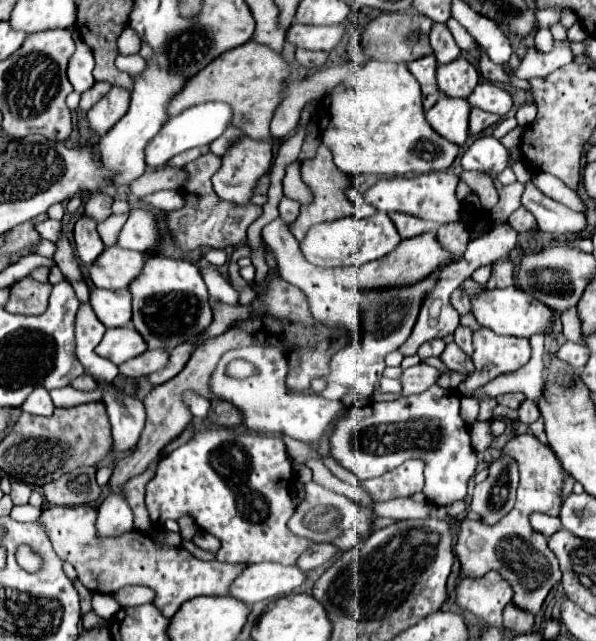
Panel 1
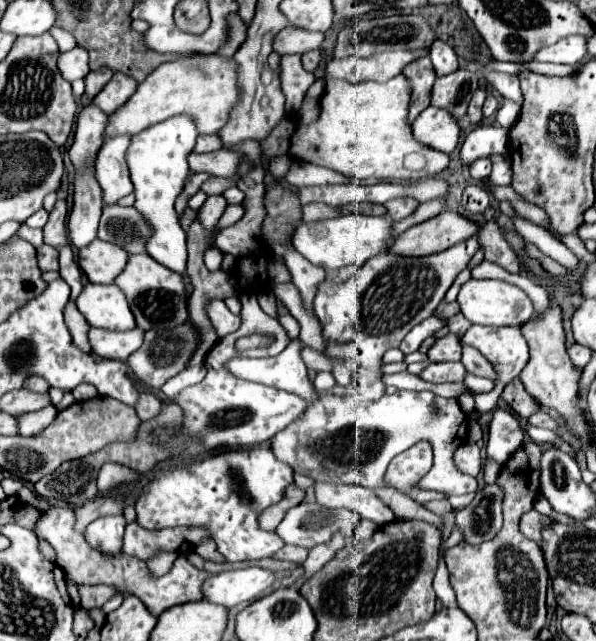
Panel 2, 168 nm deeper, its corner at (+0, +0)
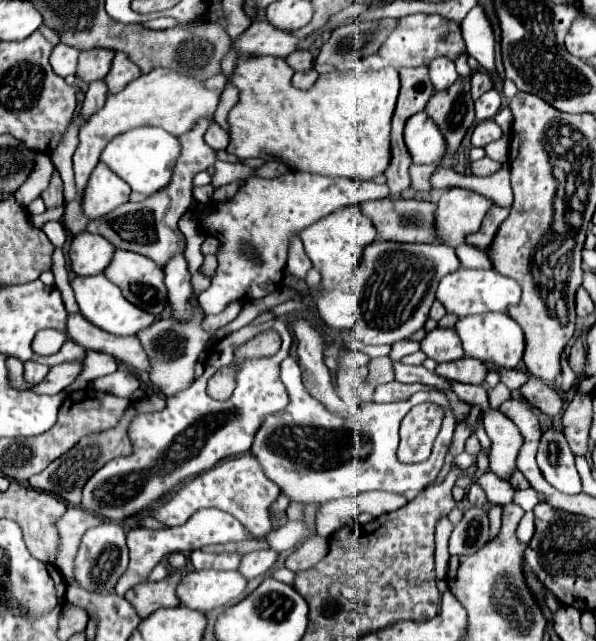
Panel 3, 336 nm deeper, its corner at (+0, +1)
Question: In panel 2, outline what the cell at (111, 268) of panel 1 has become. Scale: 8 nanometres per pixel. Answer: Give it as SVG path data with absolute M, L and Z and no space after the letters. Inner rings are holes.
M94 239L88 247L80 249L78 265L88 275L90 283L110 285L124 271L128 263L128 253L118 245Z

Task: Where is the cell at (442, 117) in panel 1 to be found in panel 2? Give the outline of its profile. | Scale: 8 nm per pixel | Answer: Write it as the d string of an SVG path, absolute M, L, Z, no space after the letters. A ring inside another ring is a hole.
M440 107L424 109L412 123L412 131L420 143L444 153L452 153L460 139L458 121Z

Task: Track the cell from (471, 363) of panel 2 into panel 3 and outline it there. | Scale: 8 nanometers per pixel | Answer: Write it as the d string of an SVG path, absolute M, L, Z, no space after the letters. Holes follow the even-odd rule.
M502 368L500 370L500 380L514 392L514 390L520 390L524 384L526 384L526 380L530 378L530 374L526 374L524 370L520 370L520 368L514 368L514 370L506 370L506 368Z

